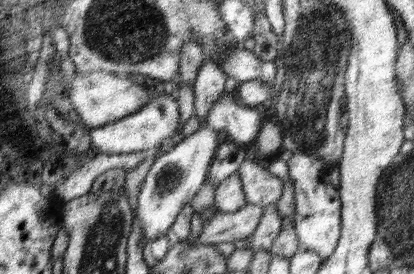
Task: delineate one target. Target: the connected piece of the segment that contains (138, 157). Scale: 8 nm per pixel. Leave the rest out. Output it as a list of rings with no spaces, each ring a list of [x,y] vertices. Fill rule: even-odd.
[[[131,152],[128,154],[102,154],[88,161],[80,169],[76,169],[70,178],[56,188],[55,197],[61,205],[88,194],[95,179],[114,168],[124,168],[126,172],[135,169],[145,159],[144,152]]]

